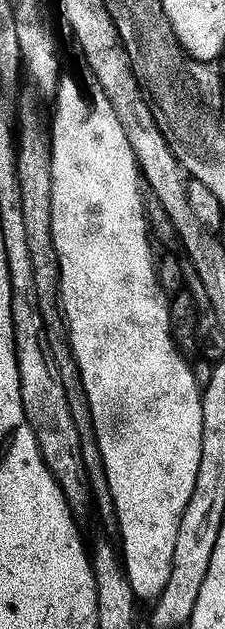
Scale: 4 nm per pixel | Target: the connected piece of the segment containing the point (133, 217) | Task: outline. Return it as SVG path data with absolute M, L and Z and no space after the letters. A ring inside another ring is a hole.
M67 75L60 76L53 105L55 105L55 114L49 117L53 247L57 251L59 264L59 304L63 307L63 321L67 325L67 346L71 349L71 359L77 370L77 381L83 384L81 397L91 413L91 425L95 428L94 446L99 451L99 459L103 463L103 476L107 478L107 489L111 492L111 502L115 506L113 521L114 524L119 524L117 545L121 550L123 572L127 574L127 581L131 584L131 590L134 591L136 598L154 599L169 580L173 539L177 535L181 511L185 511L185 503L189 503L193 483L197 480L197 463L201 455L201 403L199 402L201 388L194 382L190 364L187 361L183 362L184 354L175 346L175 341L171 337L167 310L169 297L160 287L154 273L154 259L151 253L153 241L149 236L147 213L143 209L145 189L141 184L141 172L135 162L133 147L129 147L125 127L121 127L121 119L117 119L117 111L113 111L105 94L98 91L86 93L77 78Z

